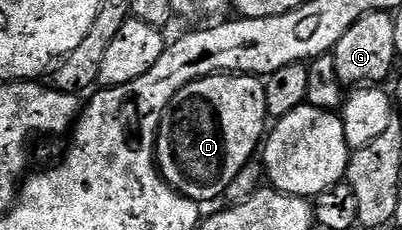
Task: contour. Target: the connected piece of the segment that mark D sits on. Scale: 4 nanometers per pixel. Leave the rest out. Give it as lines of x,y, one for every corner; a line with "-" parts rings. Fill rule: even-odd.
216,75
189,83
173,95
167,110
163,112
163,118
159,120
159,134
155,136
155,163
159,167
159,174
171,188
190,201
206,203
214,197
222,198
229,183
233,183
233,179
237,179
239,172
256,156
264,140
267,124
269,118
265,107
265,87
260,78
250,75

